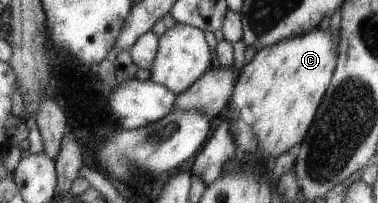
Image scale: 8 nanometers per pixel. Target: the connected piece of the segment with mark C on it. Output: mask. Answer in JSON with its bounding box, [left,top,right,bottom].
[226,25,340,162]

